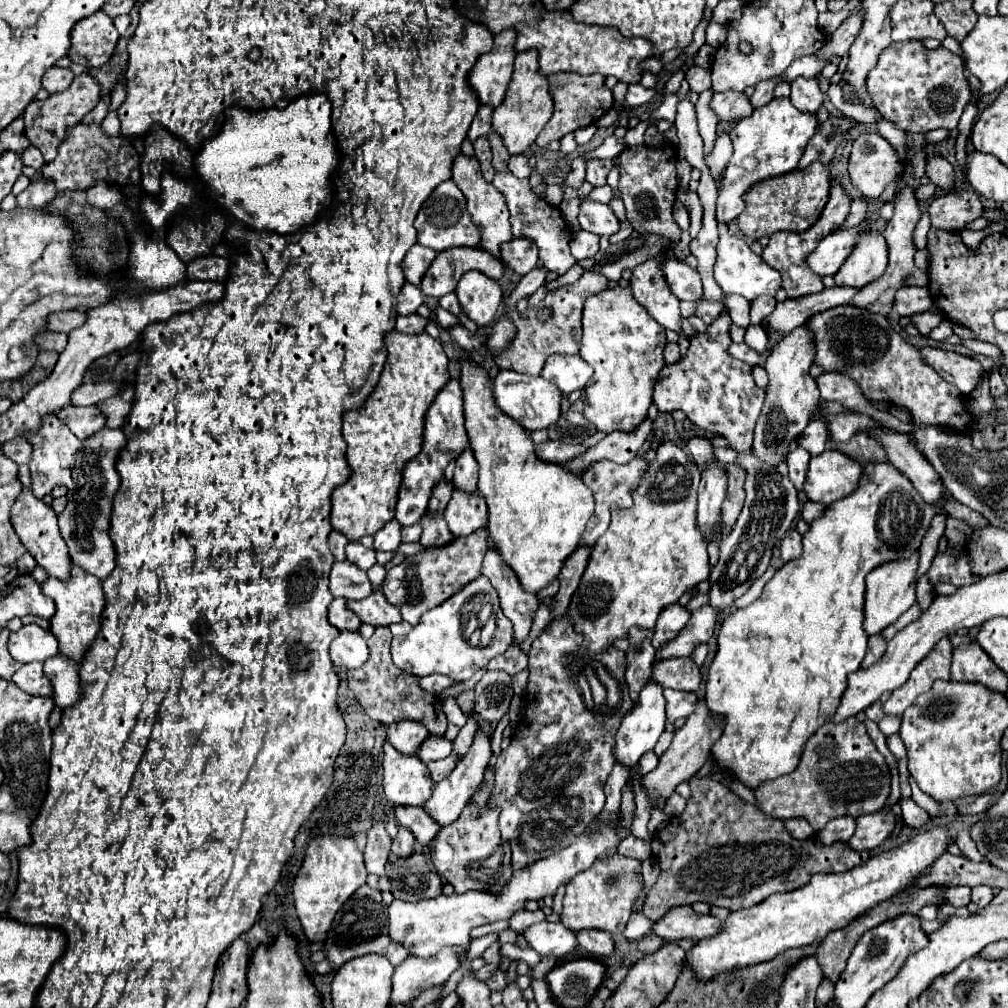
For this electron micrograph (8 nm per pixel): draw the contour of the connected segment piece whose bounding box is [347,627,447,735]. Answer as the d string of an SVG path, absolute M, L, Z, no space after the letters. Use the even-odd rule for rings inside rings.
M377 627L369 643L369 659L363 667L347 671L347 683L361 707L367 711L367 715L377 723L395 723L401 719L415 719L421 721L431 735L443 735L447 729L447 719L443 717L443 711L439 709L439 697L421 689L419 677L411 673L403 673L393 661L389 653L393 633L389 627Z

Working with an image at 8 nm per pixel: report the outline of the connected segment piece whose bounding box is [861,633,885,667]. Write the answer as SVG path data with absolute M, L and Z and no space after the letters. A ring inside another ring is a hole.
M879 633L879 635L875 635L875 637L869 637L869 647L867 647L867 655L865 655L865 659L863 659L863 667L869 667L869 665L873 665L875 661L879 661L881 657L883 657L883 653L885 653L885 637Z

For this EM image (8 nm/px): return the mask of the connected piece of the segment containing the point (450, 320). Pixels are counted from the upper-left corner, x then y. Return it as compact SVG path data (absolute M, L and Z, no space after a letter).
M437 307L437 309L435 309L435 319L437 319L437 323L439 323L443 329L451 327L453 323L459 323L459 319L457 319L453 313L445 311L443 307Z

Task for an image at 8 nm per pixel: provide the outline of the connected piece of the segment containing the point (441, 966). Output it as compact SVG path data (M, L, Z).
M465 947L441 949L435 957L407 957L393 975L391 1003L405 1003L417 997L421 991L445 983L449 975L459 967L459 957L467 953Z

